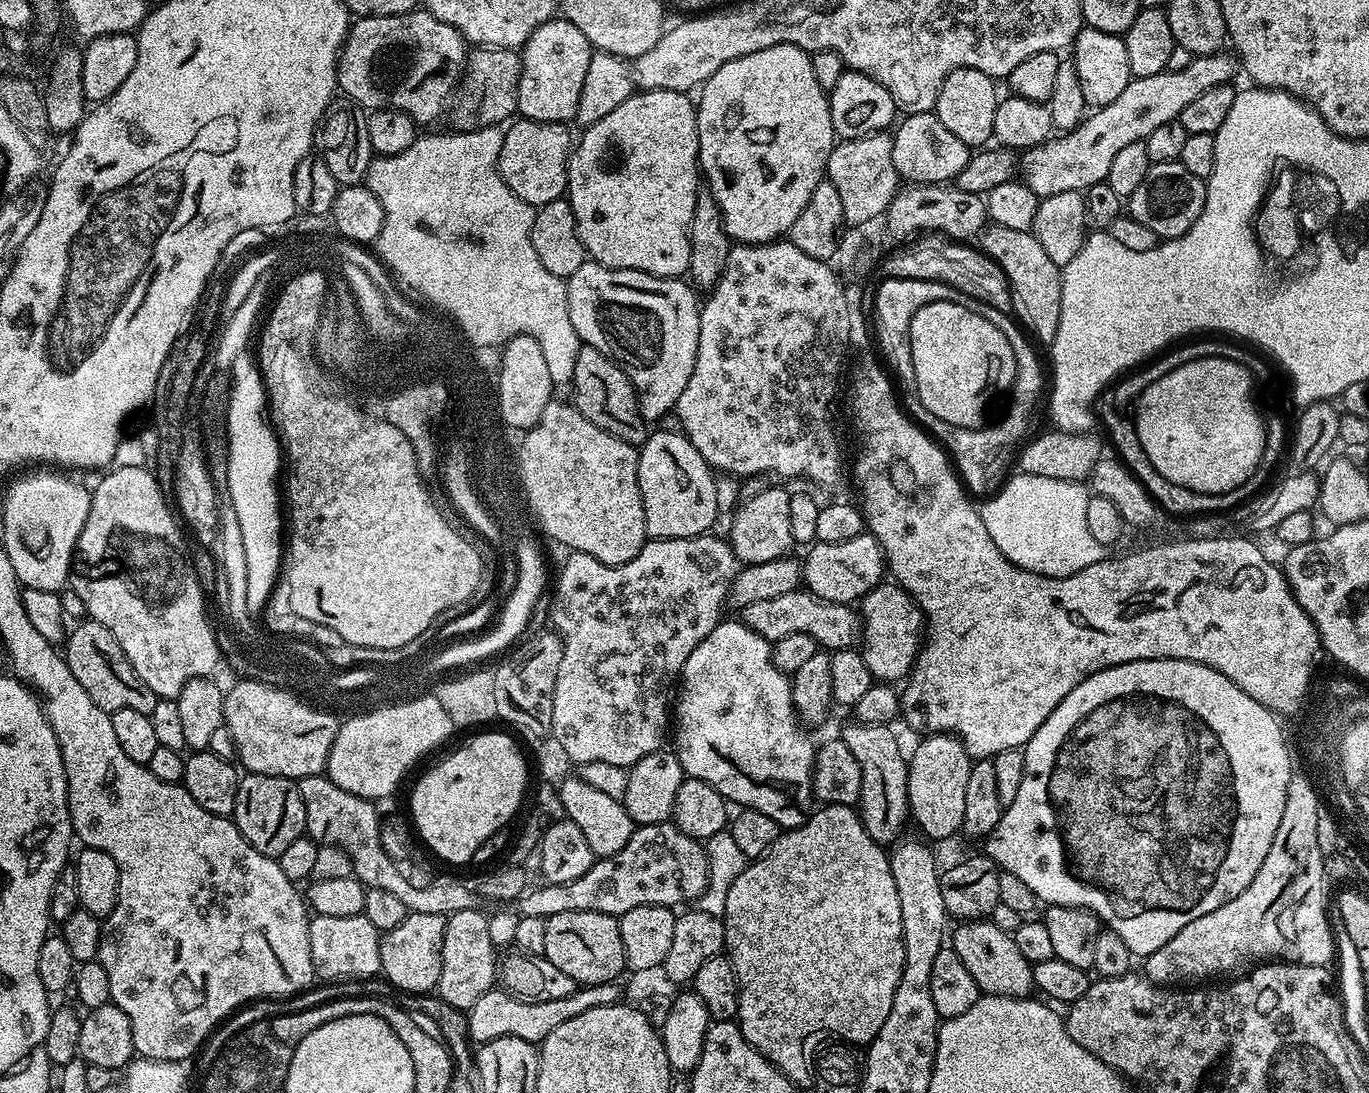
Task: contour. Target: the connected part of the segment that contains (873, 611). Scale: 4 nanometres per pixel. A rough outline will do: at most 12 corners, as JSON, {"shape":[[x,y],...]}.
{"shape":[[895,582],[859,601],[873,681],[903,681],[926,621]]}

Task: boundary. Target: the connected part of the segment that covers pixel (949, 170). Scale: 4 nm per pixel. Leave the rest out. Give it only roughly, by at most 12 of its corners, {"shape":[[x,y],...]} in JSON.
{"shape":[[932,112],[891,133],[897,177],[955,181],[970,146]]}

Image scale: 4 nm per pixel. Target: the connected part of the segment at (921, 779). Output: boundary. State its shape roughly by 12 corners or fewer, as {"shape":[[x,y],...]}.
{"shape":[[959,737],[910,752],[908,811],[929,841],[957,835],[974,763]]}

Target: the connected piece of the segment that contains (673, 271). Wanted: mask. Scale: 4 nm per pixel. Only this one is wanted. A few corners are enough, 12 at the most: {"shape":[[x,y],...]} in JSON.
{"shape":[[640,90],[587,125],[566,198],[607,268],[680,278],[696,105]]}

